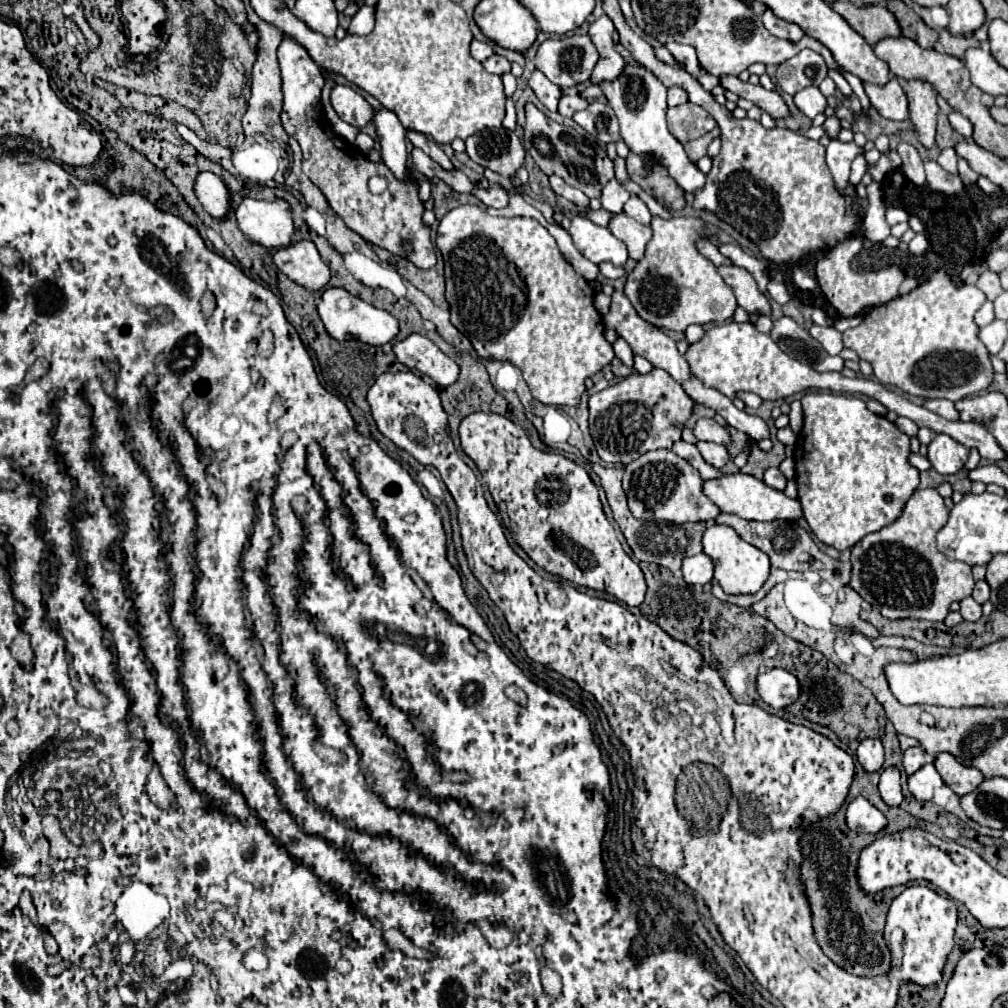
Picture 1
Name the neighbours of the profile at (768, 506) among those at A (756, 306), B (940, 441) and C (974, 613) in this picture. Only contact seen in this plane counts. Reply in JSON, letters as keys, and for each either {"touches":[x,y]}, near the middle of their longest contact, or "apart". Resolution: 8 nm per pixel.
{"A":"apart","B":"apart","C":"apart"}

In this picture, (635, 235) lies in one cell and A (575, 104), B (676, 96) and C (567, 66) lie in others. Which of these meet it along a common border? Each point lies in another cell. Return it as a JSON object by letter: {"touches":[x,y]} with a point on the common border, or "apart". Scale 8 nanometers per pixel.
{"A":"apart","B":"apart","C":"apart"}

